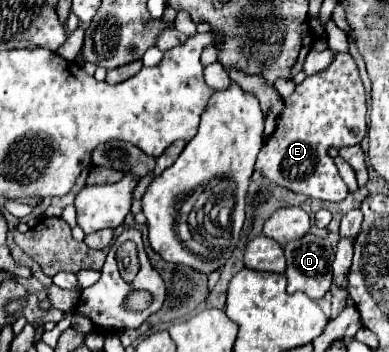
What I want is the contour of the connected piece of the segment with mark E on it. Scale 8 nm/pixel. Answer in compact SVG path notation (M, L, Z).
M334 53L332 63L296 85L296 91L288 99L280 97L276 87L262 75L248 75L236 67L226 67L226 73L238 85L254 91L264 109L266 133L256 159L256 169L262 177L306 197L342 201L348 195L348 187L338 175L328 149L356 145L366 135L366 93L352 55Z

